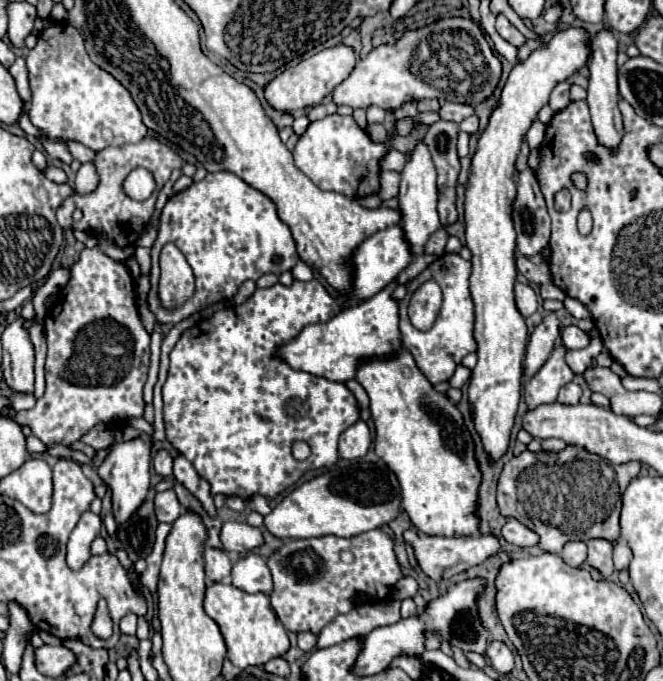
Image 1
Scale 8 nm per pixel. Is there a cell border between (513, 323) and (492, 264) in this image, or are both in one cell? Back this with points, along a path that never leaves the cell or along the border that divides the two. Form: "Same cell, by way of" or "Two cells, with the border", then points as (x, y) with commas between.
Same cell, by way of (499, 294)

